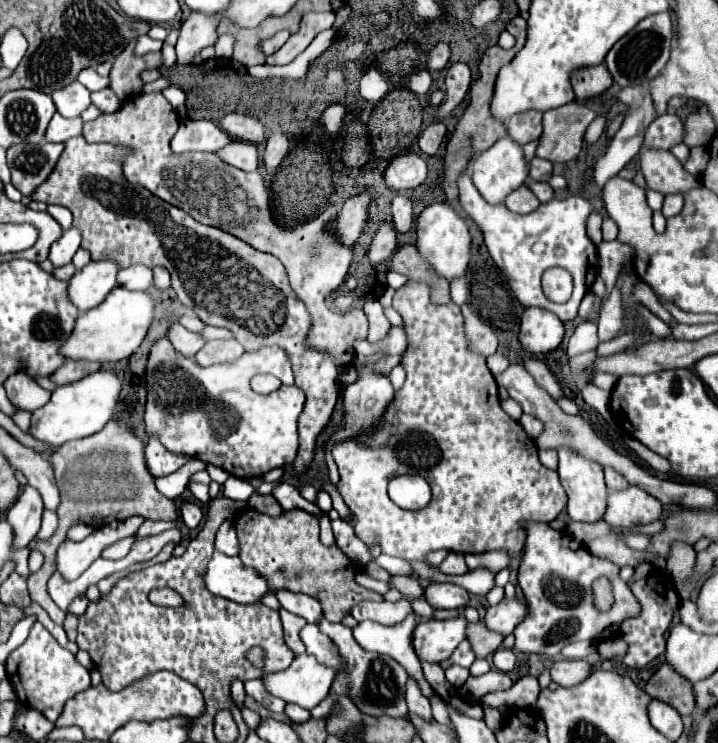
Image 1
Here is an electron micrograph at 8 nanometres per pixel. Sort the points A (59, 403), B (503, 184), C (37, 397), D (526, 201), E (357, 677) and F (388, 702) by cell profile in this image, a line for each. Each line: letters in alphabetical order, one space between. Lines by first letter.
A
B
C
D
E F

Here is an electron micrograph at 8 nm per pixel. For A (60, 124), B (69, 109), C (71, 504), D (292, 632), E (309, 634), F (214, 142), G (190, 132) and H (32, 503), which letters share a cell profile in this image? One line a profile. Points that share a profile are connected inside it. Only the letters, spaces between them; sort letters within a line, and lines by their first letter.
A
B
C
D
E
F G
H

